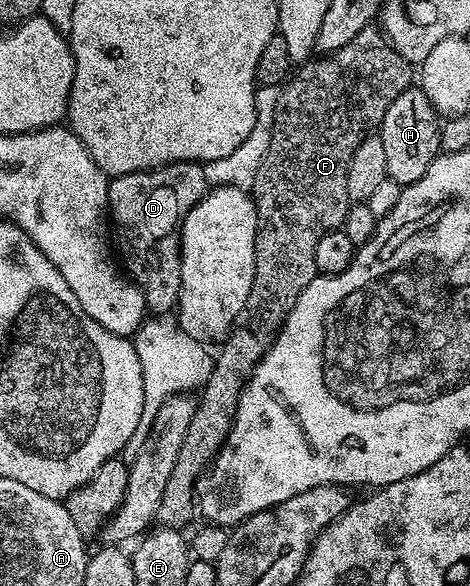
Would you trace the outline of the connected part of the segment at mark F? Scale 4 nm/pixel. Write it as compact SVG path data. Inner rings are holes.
M371 26L360 30L360 34L356 34L354 38L346 46L340 46L335 52L329 54L319 55L317 58L311 59L309 62L303 63L302 68L293 73L281 85L278 93L278 101L275 106L275 118L271 122L271 140L266 157L260 162L260 170L254 179L254 187L252 189L252 199L254 202L254 209L258 215L258 233L256 234L256 242L254 243L254 277L252 278L252 290L248 294L248 302L244 302L244 310L240 310L240 314L236 318L236 322L230 327L230 334L225 340L221 341L220 347L222 348L213 357L213 368L210 377L207 378L206 383L200 389L200 395L197 397L197 406L195 414L192 416L192 422L188 426L188 432L184 435L184 446L180 446L180 455L176 457L176 466L172 469L172 475L168 478L168 486L164 486L164 494L160 497L160 506L156 520L159 525L167 528L177 528L179 530L185 529L185 524L193 518L194 512L196 516L196 493L198 490L198 479L204 475L209 469L210 463L213 462L214 457L217 456L218 451L222 448L222 444L228 438L230 427L234 421L236 414L236 406L240 394L244 390L244 386L250 383L250 375L254 372L254 367L264 358L264 354L274 345L274 339L277 338L278 332L284 326L284 322L288 318L288 314L292 310L292 306L296 302L296 298L304 290L304 286L308 286L308 282L312 282L314 277L319 275L318 267L316 266L316 242L320 242L320 238L326 232L332 232L341 229L344 218L348 214L351 206L350 195L348 194L348 162L352 162L352 154L356 154L356 146L360 146L360 142L365 136L371 135L381 125L384 114L388 110L388 106L392 102L396 102L396 98L402 93L405 88L411 87L412 80L410 80L410 72L412 72L411 65L406 63L406 60L395 48L391 48L385 35L377 27Z

